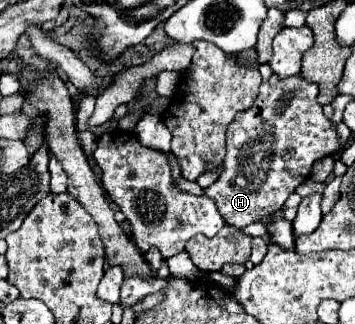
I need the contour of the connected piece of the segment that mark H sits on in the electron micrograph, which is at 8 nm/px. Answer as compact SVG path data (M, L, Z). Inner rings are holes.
M273 75L269 81L263 81L259 97L255 99L253 107L241 111L235 121L227 129L227 155L223 163L223 173L219 179L205 189L205 195L211 197L219 213L223 215L225 223L243 231L249 223L265 221L277 211L281 211L287 197L309 177L309 171L315 161L331 155L339 147L339 137L331 125L331 121L323 115L321 105L317 103L319 87L315 83L305 81L303 77L287 77L279 79Z

